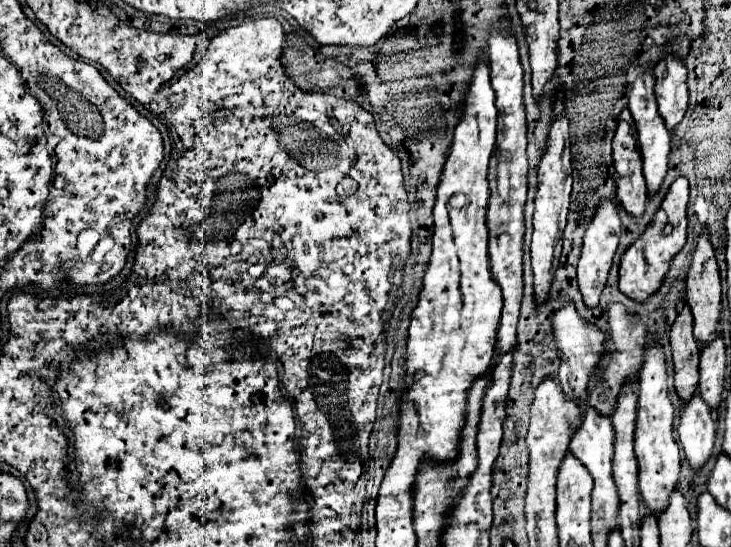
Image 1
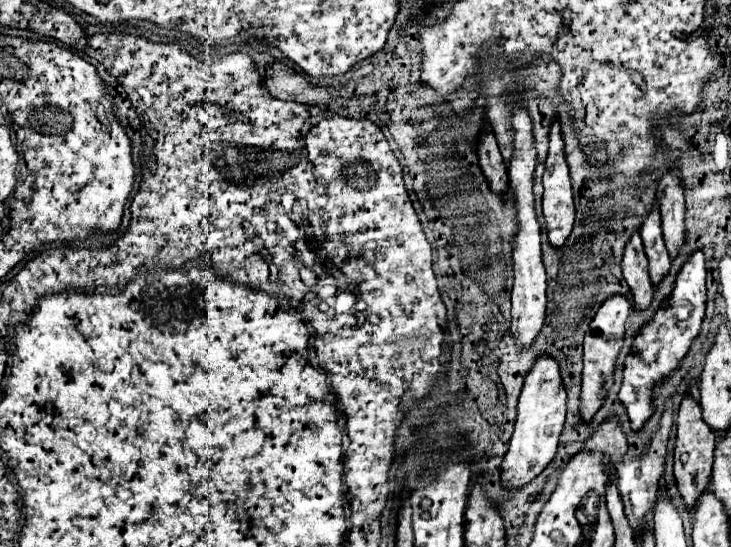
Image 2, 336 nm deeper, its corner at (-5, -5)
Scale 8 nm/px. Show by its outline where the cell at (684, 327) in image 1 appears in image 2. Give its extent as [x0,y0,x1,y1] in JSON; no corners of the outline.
[673,395,715,507]

